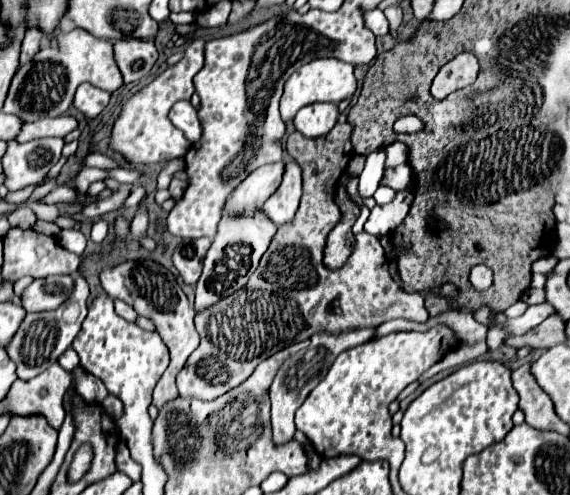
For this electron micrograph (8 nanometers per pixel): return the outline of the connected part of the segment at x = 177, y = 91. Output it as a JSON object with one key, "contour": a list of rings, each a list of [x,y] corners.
{"contour":[[[193,39],[191,45],[185,49],[185,55],[179,63],[167,67],[159,77],[155,77],[147,87],[137,91],[123,107],[119,119],[113,123],[111,131],[111,149],[123,153],[131,163],[163,163],[171,159],[185,157],[191,143],[185,135],[171,125],[167,113],[173,103],[181,99],[191,99],[193,95],[193,77],[203,67],[203,39]]]}

